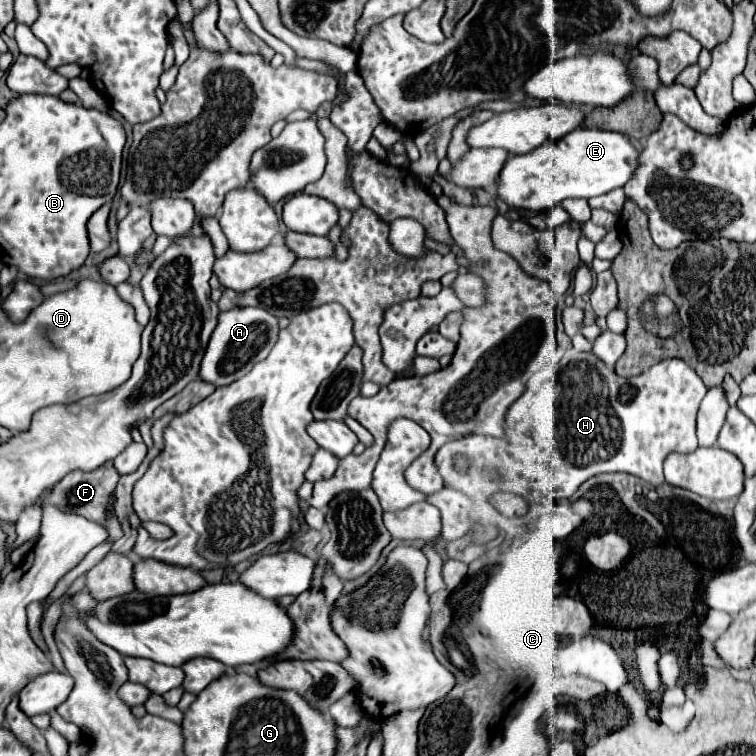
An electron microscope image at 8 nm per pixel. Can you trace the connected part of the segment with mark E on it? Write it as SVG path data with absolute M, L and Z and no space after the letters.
M576 128L564 138L550 138L536 150L512 156L506 160L498 174L496 198L514 208L524 210L552 210L566 198L592 198L606 194L614 188L622 188L638 168L640 150L624 134L596 130L596 128Z

